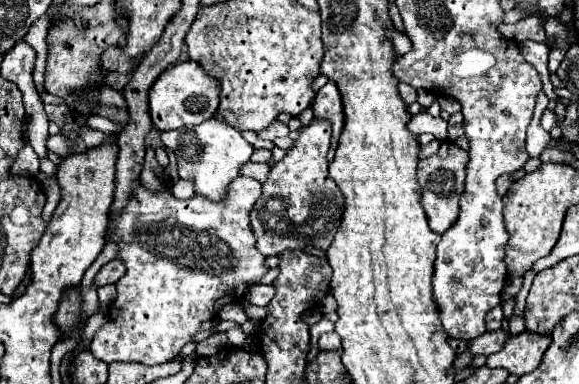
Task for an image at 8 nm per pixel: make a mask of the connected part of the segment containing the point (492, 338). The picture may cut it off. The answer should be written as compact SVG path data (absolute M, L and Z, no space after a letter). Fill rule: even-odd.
M500 329L500 331L486 331L484 335L472 339L472 341L468 343L466 351L468 351L470 355L492 355L494 351L502 349L506 337L508 337L508 333L502 331L502 329Z

